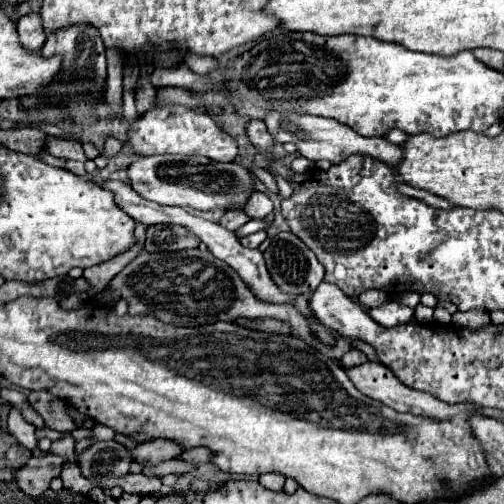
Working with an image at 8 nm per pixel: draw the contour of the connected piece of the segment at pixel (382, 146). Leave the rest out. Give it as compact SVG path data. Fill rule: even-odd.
M268 111L264 117L264 123L268 127L268 133L278 141L278 143L288 143L292 141L298 147L298 153L312 159L328 159L330 163L340 163L352 153L362 153L370 155L374 159L384 161L392 169L396 169L396 163L402 157L402 151L398 145L388 143L382 137L362 137L352 127L338 123L336 119L324 119L324 117L314 117L314 115L300 115L300 113L286 113L286 111Z

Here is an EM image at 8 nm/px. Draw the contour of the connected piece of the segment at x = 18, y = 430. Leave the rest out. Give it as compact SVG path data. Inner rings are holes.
M10 409L8 415L8 433L28 451L36 451L38 449L38 441L36 441L36 427L32 423L28 423L18 409Z

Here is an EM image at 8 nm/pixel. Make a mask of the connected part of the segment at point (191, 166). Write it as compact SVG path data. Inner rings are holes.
M186 155L138 157L128 167L128 179L132 189L148 201L160 205L192 207L198 211L244 209L246 201L256 193L256 183L246 167L242 167L236 161L218 163L208 157L186 157Z

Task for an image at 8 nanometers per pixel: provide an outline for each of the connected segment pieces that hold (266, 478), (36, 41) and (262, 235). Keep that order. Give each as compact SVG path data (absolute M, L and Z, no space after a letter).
M264 473L264 475L260 475L260 483L264 483L264 487L272 489L272 491L282 489L284 487L284 479L286 477L282 473Z
M30 13L24 15L18 21L18 35L20 35L20 45L26 51L40 51L42 45L46 43L46 33L42 29L42 21L40 21L40 13Z
M262 229L262 231L258 231L258 233L252 233L252 235L242 237L242 239L240 239L240 243L242 243L244 247L248 247L248 249L256 249L264 239L266 239L266 231Z

